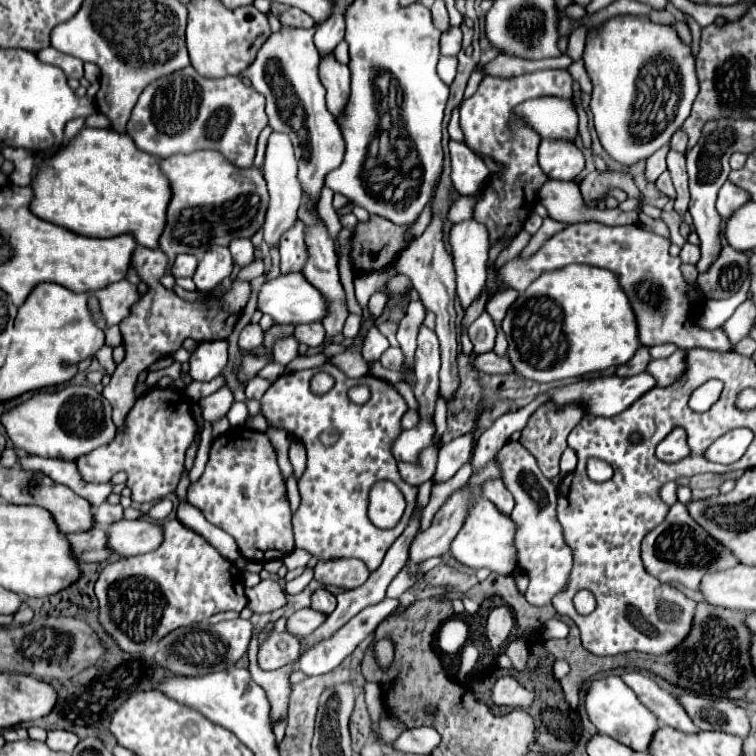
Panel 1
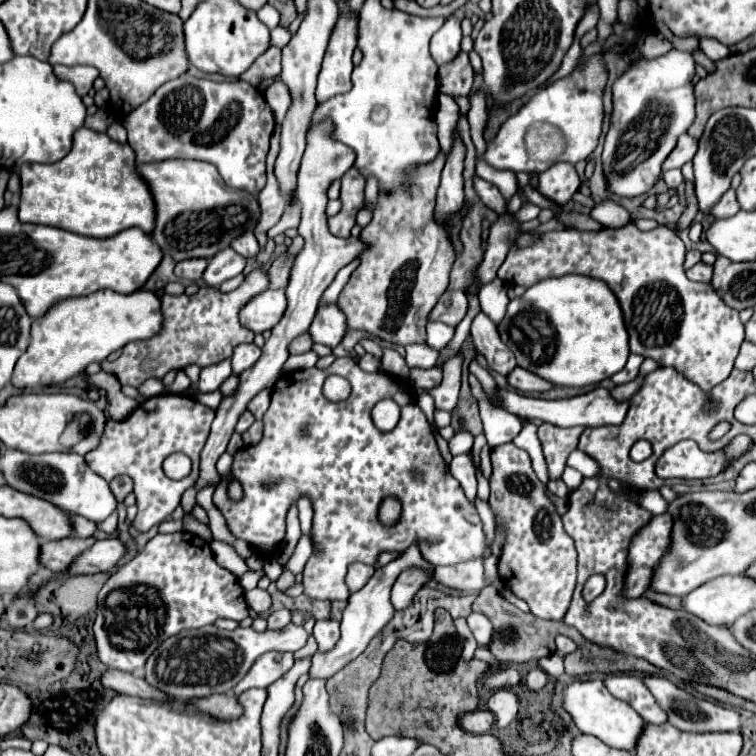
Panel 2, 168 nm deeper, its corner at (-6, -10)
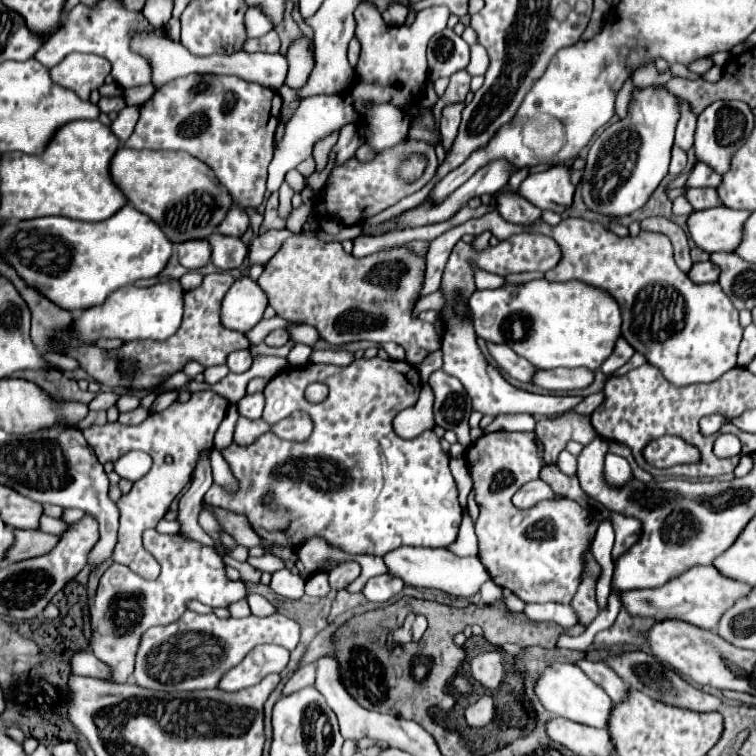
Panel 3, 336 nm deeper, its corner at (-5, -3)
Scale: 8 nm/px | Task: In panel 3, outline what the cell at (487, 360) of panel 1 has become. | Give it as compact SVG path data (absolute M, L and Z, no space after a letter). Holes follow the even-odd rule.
M577 367L577 369L551 369L551 371L537 371L535 375L535 383L543 389L551 389L551 391L571 391L571 389L585 389L593 383L595 373L585 369L585 367Z

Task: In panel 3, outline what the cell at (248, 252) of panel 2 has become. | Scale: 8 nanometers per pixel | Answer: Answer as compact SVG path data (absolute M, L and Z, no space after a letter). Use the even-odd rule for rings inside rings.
M231 205L225 219L221 221L221 225L217 227L219 233L225 233L225 235L243 235L249 227L249 217L247 213L237 207L237 205Z

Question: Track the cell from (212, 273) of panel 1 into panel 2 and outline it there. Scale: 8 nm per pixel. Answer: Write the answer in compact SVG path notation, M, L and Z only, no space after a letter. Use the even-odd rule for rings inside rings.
M226 248L208 260L208 268L202 278L208 286L218 288L222 282L242 274L244 266L246 266L246 260L240 254L234 254L232 248Z

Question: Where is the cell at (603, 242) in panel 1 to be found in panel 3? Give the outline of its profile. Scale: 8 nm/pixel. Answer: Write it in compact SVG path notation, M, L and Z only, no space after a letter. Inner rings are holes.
M491 211L479 219L469 219L431 241L419 297L439 289L447 257L455 243L465 233L481 235L485 229L489 229L499 241L515 233L541 233L553 237L561 245L563 259L555 269L547 271L547 279L581 281L607 291L621 307L621 335L635 351L645 355L645 359L657 367L669 383L709 383L735 367L737 347L743 335L743 329L737 321L737 309L717 283L693 283L687 273L673 263L673 247L661 233L639 233L637 237L621 239L599 223L589 223L583 219L565 219L557 227L539 221L535 227L525 229L507 223L497 211Z

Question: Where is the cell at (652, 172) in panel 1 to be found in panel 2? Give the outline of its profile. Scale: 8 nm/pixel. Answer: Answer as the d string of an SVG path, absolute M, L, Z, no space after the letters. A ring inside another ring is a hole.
M682 134L682 138L674 148L674 154L670 154L670 158L666 158L666 162L662 164L662 172L672 168L682 168L682 164L694 158L696 148L698 148L698 142L694 142L694 138L690 138L688 134Z

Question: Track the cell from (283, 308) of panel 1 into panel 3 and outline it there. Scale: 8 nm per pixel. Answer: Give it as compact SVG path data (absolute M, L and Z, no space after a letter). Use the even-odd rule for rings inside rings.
M249 277L237 279L221 303L221 323L227 329L245 333L261 321L265 307L265 291Z

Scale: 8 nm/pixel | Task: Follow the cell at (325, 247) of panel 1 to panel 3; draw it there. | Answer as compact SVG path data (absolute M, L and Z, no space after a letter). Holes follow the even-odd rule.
M295 325L295 327L287 327L289 339L297 341L297 343L305 343L305 345L315 345L317 341L317 331L313 331L313 327L309 325Z

